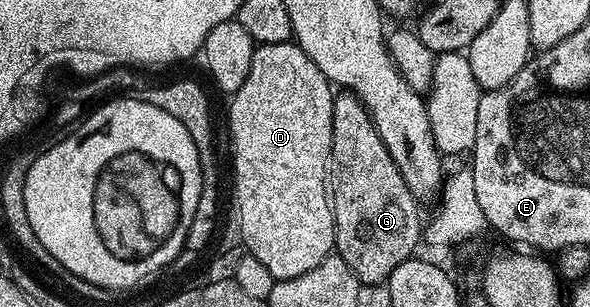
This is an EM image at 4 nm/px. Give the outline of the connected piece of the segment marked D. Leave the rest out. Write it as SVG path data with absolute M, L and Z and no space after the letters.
M291 40L280 44L258 44L254 47L252 68L248 68L248 80L240 84L240 88L229 99L230 102L230 138L234 141L234 202L238 205L238 226L242 229L240 242L268 272L272 272L275 280L283 282L296 276L304 276L304 272L316 268L320 260L331 257L334 250L334 207L328 193L328 167L330 165L330 149L332 148L332 104L334 103L335 87L308 60L308 56L298 43Z

